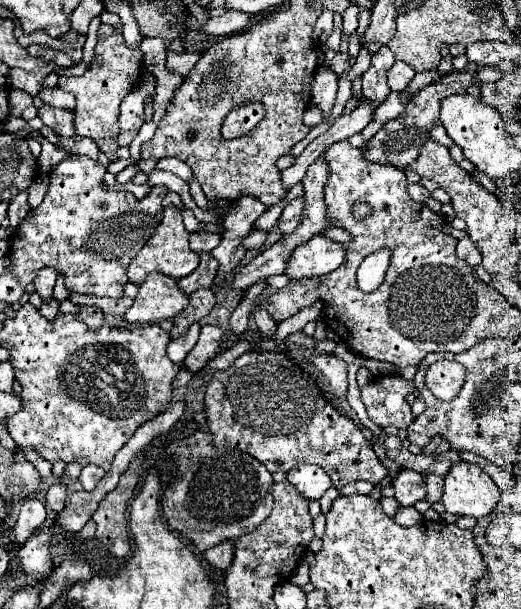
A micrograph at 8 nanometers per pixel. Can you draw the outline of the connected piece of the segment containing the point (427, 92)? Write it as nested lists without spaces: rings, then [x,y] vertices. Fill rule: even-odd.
[[[452,72],[440,80],[436,80],[434,84],[428,84],[426,88],[422,88],[412,102],[404,108],[404,112],[398,118],[388,120],[372,138],[370,144],[366,146],[366,150],[362,152],[362,158],[368,162],[376,162],[382,166],[392,166],[392,168],[406,168],[410,166],[420,150],[422,144],[430,138],[430,130],[436,122],[440,122],[440,104],[444,98],[448,98],[450,94],[464,94],[472,84],[480,84],[478,82],[478,72]]]

